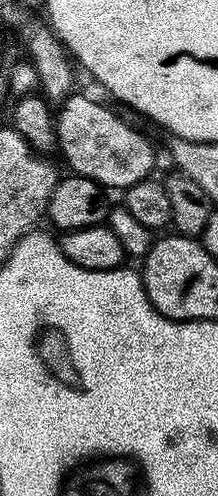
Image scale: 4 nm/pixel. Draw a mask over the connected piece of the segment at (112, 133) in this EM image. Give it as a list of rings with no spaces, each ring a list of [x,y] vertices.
[[[79,93],[67,97],[59,107],[61,107],[60,113],[58,111],[55,118],[58,149],[61,149],[73,174],[99,183],[103,188],[112,187],[117,191],[123,191],[153,174],[156,157],[151,143],[112,110]]]

